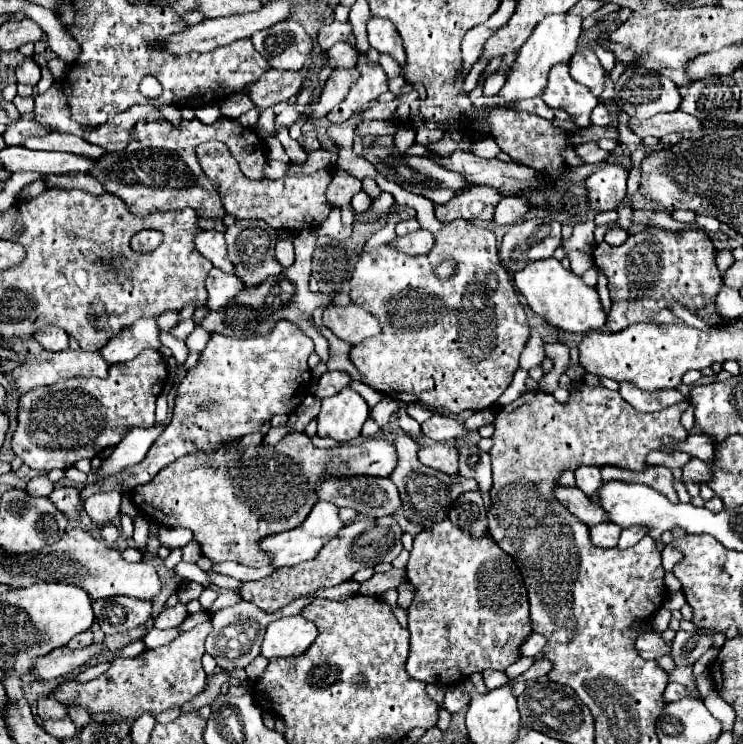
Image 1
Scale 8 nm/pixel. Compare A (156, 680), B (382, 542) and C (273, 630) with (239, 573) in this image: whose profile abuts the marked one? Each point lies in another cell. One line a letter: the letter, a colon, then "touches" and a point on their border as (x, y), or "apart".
A: apart
B: touches (260, 578)
C: apart

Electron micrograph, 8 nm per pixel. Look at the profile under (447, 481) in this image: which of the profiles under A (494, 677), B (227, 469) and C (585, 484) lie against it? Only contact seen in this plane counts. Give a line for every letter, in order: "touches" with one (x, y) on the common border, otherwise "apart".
A: apart
B: touches (397, 457)
C: apart

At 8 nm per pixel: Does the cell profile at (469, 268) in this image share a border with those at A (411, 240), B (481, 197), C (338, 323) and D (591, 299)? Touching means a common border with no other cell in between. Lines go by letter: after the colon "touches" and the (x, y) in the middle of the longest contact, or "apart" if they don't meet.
A: touches (414, 254)
B: touches (461, 218)
C: touches (374, 316)
D: touches (515, 289)

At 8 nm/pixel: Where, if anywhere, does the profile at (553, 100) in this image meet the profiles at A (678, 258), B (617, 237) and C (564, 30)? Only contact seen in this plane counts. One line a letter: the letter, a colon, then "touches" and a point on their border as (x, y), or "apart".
A: apart
B: apart
C: touches (548, 73)

